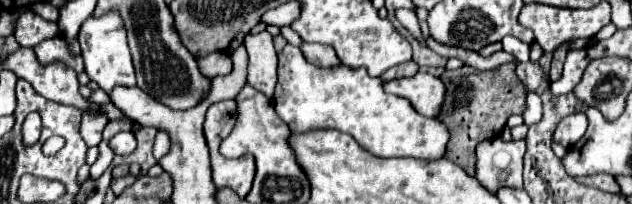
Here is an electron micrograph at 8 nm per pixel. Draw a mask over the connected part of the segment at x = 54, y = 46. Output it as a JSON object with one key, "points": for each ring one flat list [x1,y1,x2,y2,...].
{"points":[[58,34,56,38,44,40,34,48,38,62,40,64,52,64,52,62,62,62,66,66,72,66,72,70,76,70,78,74,82,74,84,64,82,64,82,56,74,54,68,40,64,38,64,34]]}

